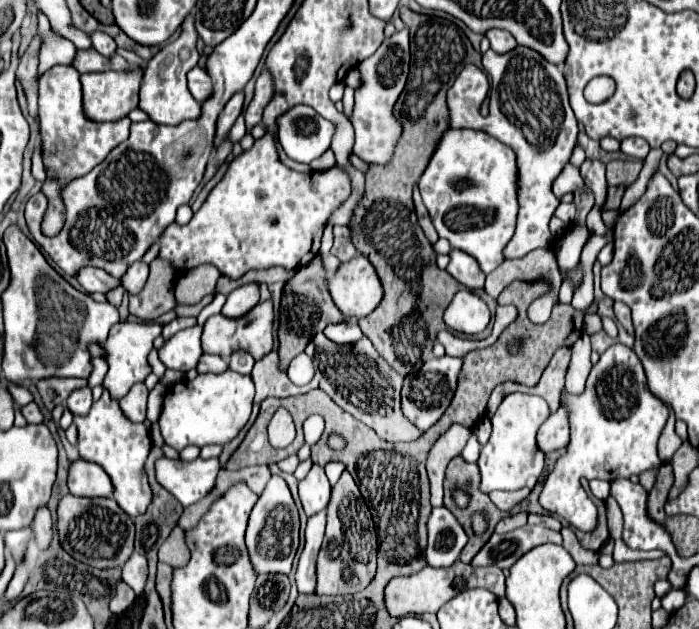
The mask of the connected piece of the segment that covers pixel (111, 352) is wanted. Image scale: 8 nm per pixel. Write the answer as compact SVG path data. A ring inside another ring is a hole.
M120 321L110 329L108 339L104 343L100 343L100 347L106 351L104 359L108 363L108 373L104 377L102 387L110 393L112 399L122 399L134 383L144 381L146 375L152 371L146 357L152 349L152 341L160 333L162 333L162 327L158 323L126 323L126 321Z

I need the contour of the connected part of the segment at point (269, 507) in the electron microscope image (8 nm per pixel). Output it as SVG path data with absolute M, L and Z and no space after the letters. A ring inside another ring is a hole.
M272 475L272 479L268 481L264 493L258 497L258 501L248 517L248 529L244 535L250 563L252 563L252 569L256 575L262 575L262 573L288 575L290 573L292 559L298 549L298 529L300 529L298 509L294 505L290 489L280 475Z

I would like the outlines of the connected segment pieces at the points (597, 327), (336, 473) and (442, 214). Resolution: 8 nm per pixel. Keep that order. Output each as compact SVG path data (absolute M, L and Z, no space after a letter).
M596 313L584 315L584 331L586 331L588 335L602 331L602 323L600 323L600 317L598 317Z
M332 461L332 463L324 465L324 471L328 475L328 481L330 481L331 486L334 486L334 483L338 481L338 477L340 477L340 473L344 471L344 465L340 461Z
M460 129L460 131L442 133L442 137L428 161L428 167L424 169L424 173L418 181L424 205L430 213L430 219L432 219L438 235L448 239L452 249L460 249L460 251L472 255L478 261L480 271L484 271L484 273L490 273L492 269L496 269L496 265L500 265L500 261L504 259L502 249L510 241L510 237L515 231L518 213L517 179L516 155L512 153L512 149L508 149L504 143L496 141L494 137L490 137L484 131Z

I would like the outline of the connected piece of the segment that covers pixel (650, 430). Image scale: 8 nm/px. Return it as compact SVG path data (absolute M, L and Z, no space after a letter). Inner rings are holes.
M620 343L608 347L600 355L598 363L592 365L584 393L562 393L560 405L568 411L570 441L566 445L566 453L556 461L554 469L544 481L540 503L550 511L550 493L564 491L564 499L560 501L560 507L556 507L556 513L576 529L592 531L596 527L596 519L592 519L592 515L580 515L578 507L574 507L574 475L614 481L618 477L630 479L632 475L640 475L646 469L658 467L662 461L656 453L656 443L666 425L668 407L650 393L644 367L640 365L636 353ZM600 395L616 395L616 411L628 409L628 415L622 419L608 417L600 405Z

